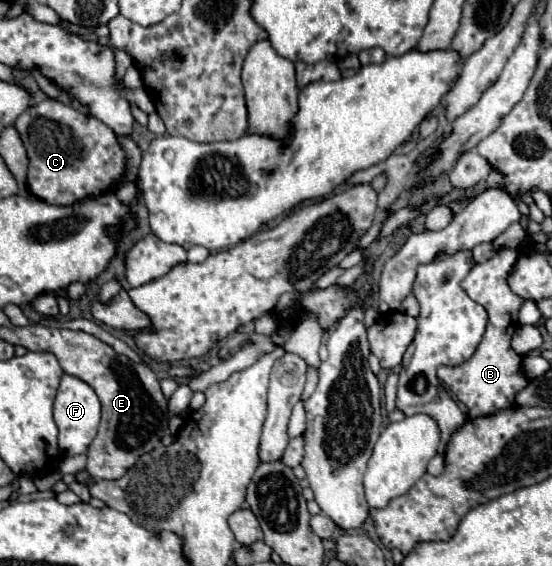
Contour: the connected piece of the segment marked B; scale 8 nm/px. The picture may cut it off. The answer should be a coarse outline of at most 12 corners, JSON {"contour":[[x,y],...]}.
{"contour":[[501,249],[461,286],[485,307],[473,357],[439,367],[469,409],[493,415],[527,385],[511,349],[523,305],[505,277],[517,261]]}

